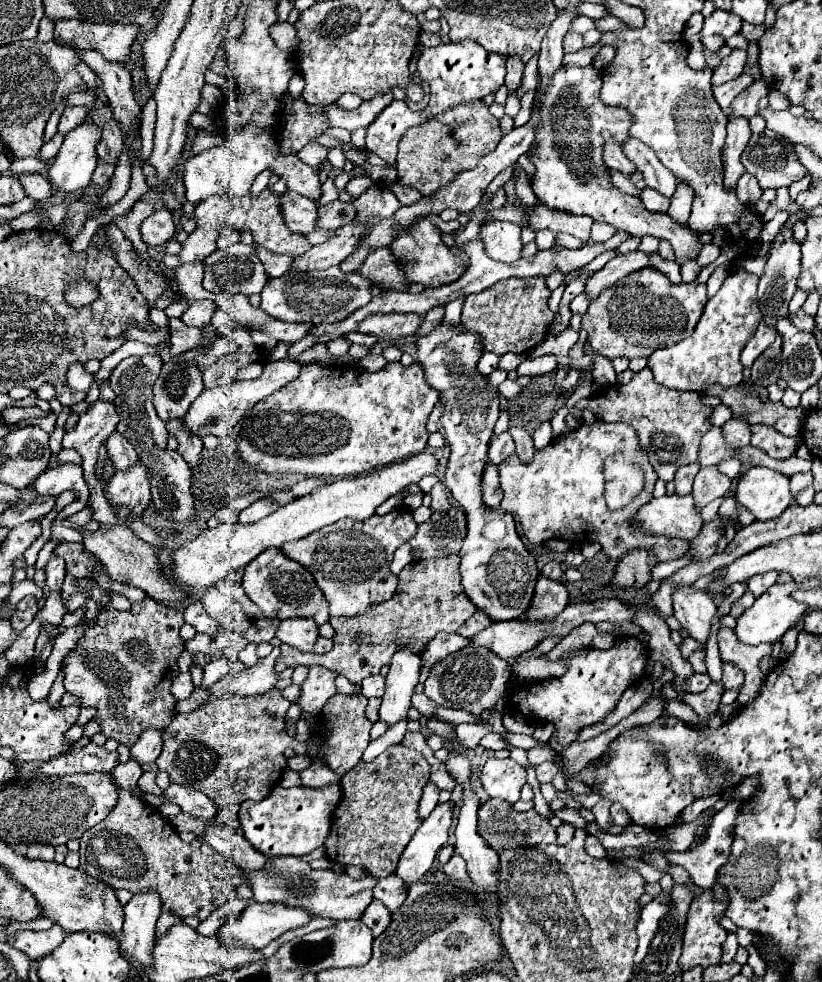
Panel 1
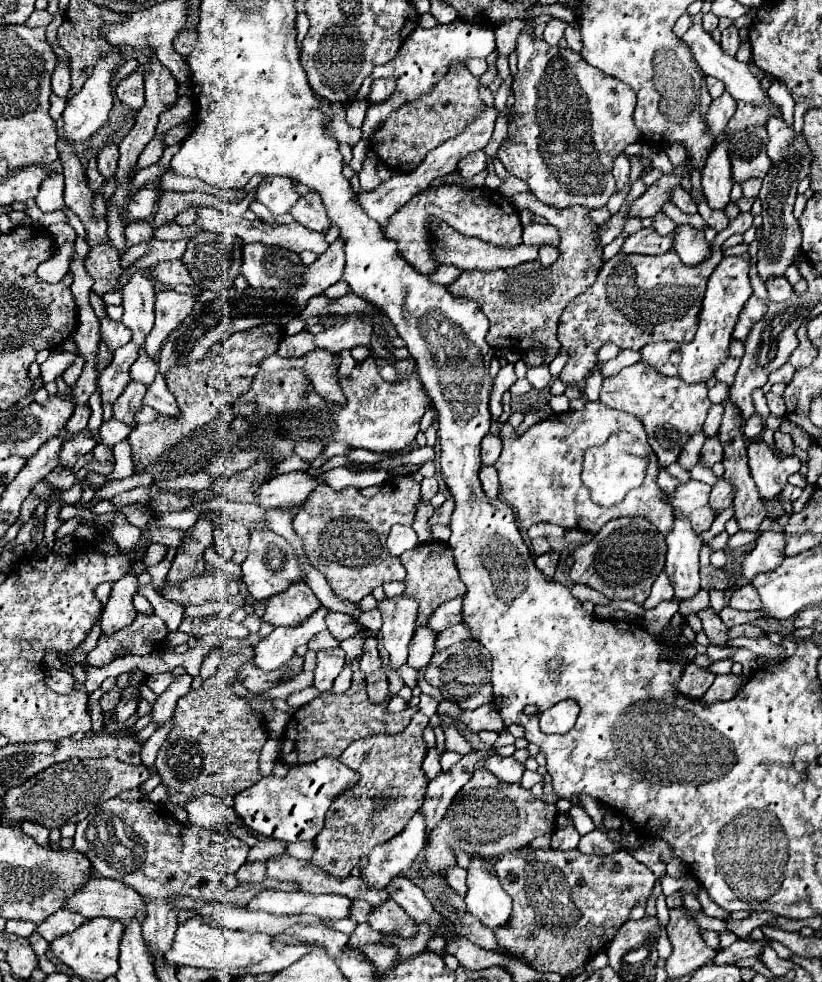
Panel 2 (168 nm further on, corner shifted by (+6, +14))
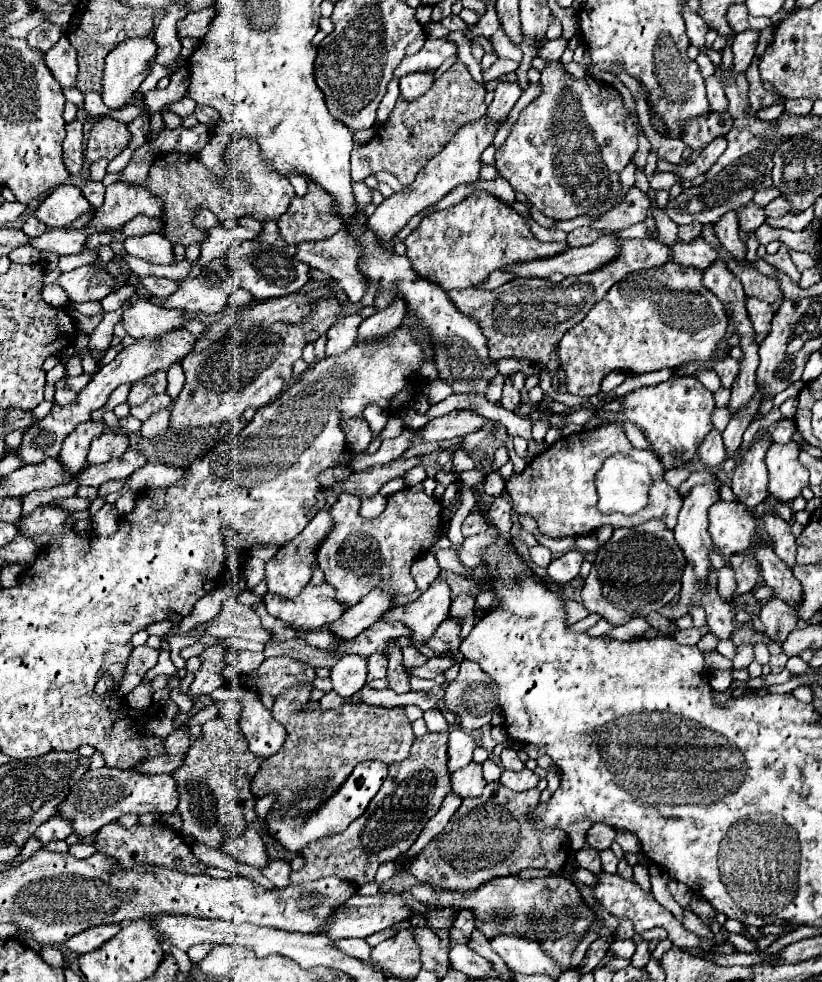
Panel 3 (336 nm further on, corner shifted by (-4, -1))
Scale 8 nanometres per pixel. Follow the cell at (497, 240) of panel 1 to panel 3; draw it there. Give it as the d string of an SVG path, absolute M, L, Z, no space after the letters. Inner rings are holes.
M476 192L466 200L458 202L440 212L432 212L422 218L418 228L404 240L406 256L418 276L442 286L446 292L454 288L468 288L488 278L492 270L502 268L510 262L536 260L562 252L566 242L544 244L538 242L528 222L508 204L500 202L488 192Z

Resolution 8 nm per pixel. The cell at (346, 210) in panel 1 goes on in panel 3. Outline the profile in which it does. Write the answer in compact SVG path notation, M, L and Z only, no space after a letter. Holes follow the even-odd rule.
M308 184L308 194L304 198L294 198L288 212L278 220L280 236L296 246L304 240L316 242L338 234L340 220L332 216L332 198L320 192L316 184Z

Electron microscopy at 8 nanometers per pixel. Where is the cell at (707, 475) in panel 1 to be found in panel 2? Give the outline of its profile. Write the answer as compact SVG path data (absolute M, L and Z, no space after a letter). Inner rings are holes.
M718 435L706 439L700 455L700 463L706 467L712 467L716 461L722 461L722 443L718 441Z

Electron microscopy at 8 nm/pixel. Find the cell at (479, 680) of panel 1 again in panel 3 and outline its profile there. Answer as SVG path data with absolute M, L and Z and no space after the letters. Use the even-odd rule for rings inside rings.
M472 660L460 662L460 672L454 682L448 684L446 708L460 718L464 730L476 730L490 724L498 704L498 684L482 672Z

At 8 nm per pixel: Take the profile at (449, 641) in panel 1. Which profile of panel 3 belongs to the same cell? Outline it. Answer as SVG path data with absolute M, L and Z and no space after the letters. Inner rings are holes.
M402 648L402 654L404 654L404 666L406 668L416 668L416 666L422 666L428 662L428 656L424 656L422 652L412 652L412 648Z

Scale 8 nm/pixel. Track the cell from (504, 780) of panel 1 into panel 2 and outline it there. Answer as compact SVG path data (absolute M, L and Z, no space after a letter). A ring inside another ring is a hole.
M500 755L488 757L484 761L484 767L504 783L518 783L526 769L524 763L518 763L514 757L500 757Z

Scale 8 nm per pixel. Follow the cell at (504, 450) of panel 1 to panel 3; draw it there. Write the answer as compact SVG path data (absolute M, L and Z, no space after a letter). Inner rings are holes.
M496 470L496 472L492 472L492 474L486 476L482 490L484 490L488 496L500 496L500 494L504 492L504 478L500 476L500 470Z

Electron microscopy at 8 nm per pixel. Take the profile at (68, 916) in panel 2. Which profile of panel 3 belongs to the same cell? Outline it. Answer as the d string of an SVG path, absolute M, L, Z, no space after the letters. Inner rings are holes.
M104 924L104 926L92 926L80 934L74 934L70 940L64 942L64 946L70 952L76 954L86 954L92 952L96 948L100 948L108 938L112 938L116 932L120 930L118 924Z

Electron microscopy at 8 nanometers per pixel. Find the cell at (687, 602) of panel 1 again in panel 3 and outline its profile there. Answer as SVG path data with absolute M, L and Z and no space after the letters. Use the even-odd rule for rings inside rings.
M694 486L678 514L674 536L688 562L694 566L698 582L704 582L712 570L710 552L714 548L708 536L708 508L718 500L718 486Z

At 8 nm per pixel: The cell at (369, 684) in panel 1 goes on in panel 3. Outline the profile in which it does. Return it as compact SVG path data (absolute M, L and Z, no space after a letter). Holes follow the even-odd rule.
M372 654L368 658L368 678L370 680L384 678L386 676L386 664L388 664L388 658L384 654Z

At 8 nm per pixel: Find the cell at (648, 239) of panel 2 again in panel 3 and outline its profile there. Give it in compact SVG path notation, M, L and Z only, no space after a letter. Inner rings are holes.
M696 238L692 242L674 242L670 244L670 260L678 262L682 266L692 266L692 268L700 268L704 270L708 264L712 264L712 260L716 260L716 252L710 244L704 244L704 240Z

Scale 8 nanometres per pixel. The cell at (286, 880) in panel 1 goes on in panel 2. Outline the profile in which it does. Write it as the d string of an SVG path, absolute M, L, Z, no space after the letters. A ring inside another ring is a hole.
M414 813L408 821L406 829L398 833L398 837L374 847L368 857L368 867L362 869L362 877L370 887L382 889L390 883L390 877L400 875L410 863L418 857L418 853L426 847L426 821L422 821L422 813Z

